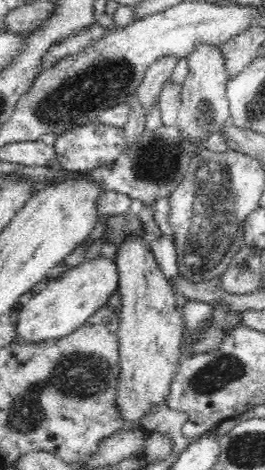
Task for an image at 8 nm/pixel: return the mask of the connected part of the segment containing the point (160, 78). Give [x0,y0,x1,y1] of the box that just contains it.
[135,54,180,115]

